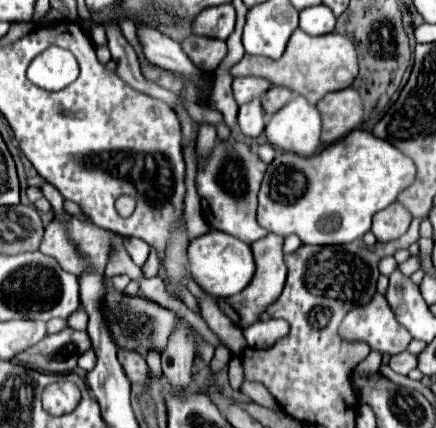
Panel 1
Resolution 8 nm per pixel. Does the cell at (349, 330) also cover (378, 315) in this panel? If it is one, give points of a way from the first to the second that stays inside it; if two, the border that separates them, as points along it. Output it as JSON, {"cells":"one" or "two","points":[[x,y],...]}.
{"cells":"one","points":[[371,322]]}

